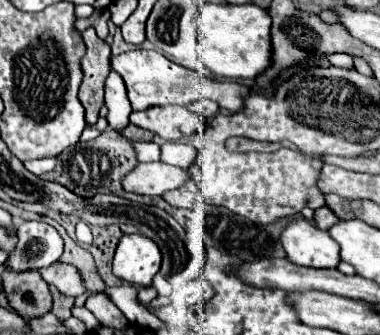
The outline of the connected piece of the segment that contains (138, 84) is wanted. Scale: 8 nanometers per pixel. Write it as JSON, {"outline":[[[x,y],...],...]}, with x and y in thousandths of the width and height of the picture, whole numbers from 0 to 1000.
{"outline":[[[358,143],[347,155],[295,167],[295,209],[305,209],[321,227],[332,269],[347,281],[347,299],[342,299],[347,334],[400,322],[400,316],[442,316],[442,310],[495,316],[526,293],[563,299],[579,310],[579,322],[595,322],[605,334],[626,334],[626,328],[637,328],[642,281],[653,281],[663,269],[663,263],[611,245],[611,239],[595,239],[595,245],[553,239],[516,209],[458,191],[453,179],[442,179],[432,161],[421,161],[411,149]]]}

